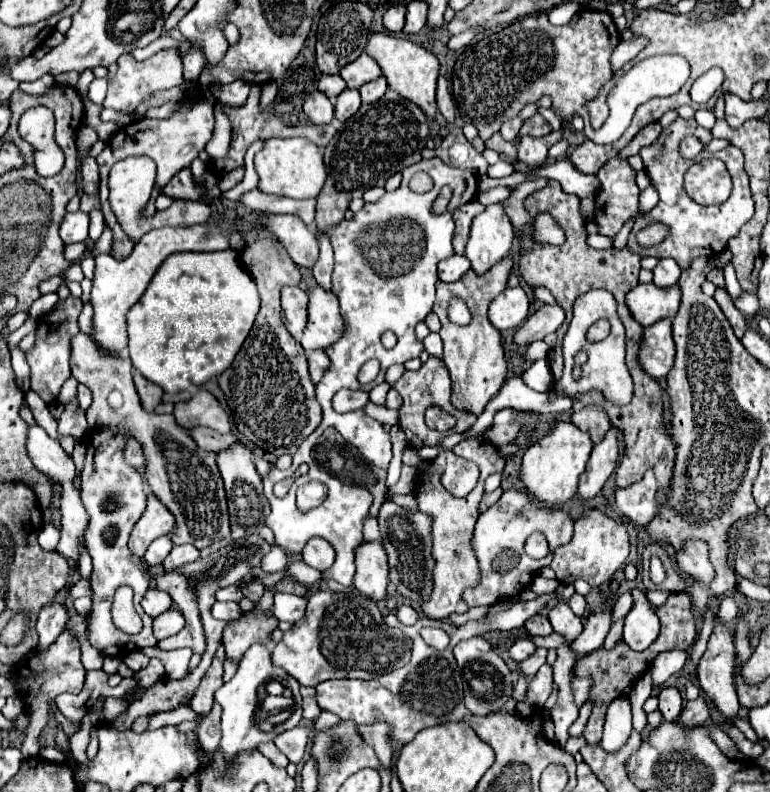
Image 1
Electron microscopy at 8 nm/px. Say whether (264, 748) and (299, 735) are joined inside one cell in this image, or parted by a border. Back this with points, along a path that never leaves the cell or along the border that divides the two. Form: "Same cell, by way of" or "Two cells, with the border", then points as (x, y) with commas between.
Two cells, with the border (274, 741), (276, 748), (290, 760), (290, 763)

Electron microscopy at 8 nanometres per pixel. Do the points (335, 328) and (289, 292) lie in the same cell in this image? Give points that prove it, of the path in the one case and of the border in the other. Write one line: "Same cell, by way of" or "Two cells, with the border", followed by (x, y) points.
Two cells, with the border (300, 341), (303, 336), (304, 328), (306, 328), (308, 323), (308, 291)

